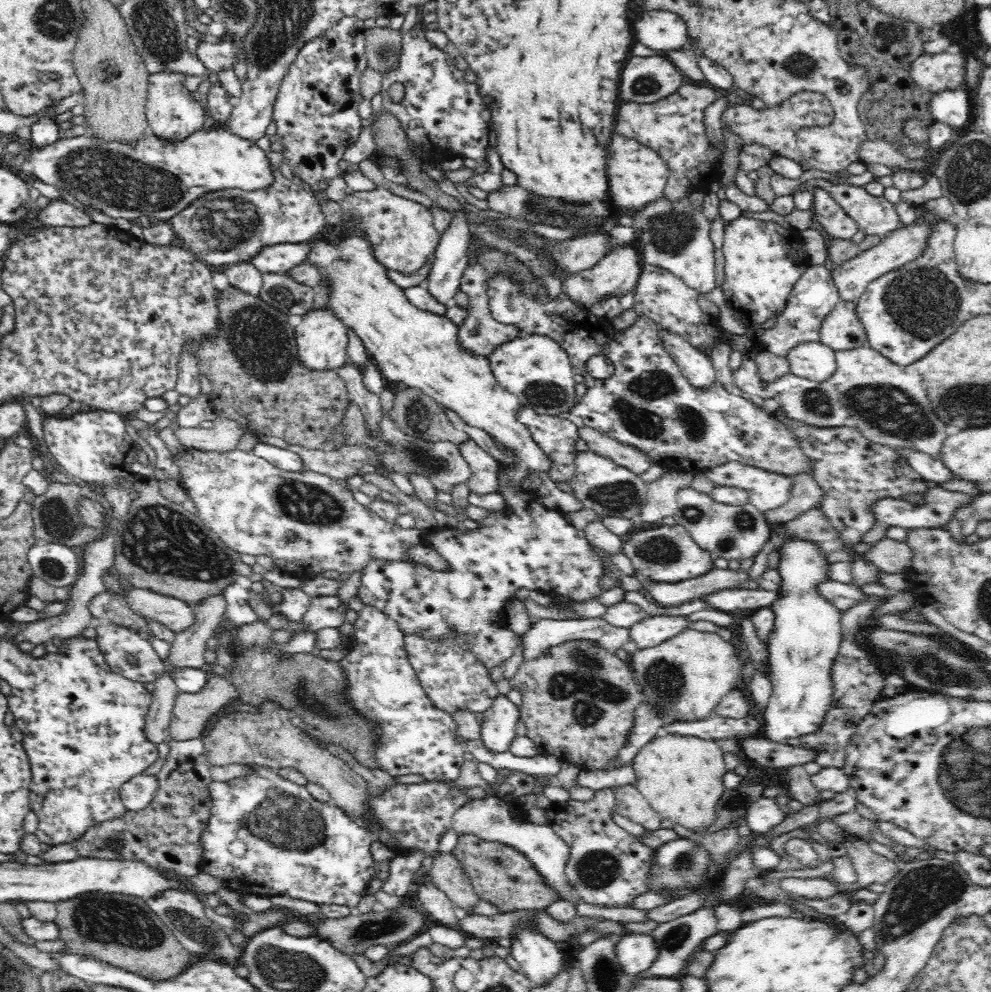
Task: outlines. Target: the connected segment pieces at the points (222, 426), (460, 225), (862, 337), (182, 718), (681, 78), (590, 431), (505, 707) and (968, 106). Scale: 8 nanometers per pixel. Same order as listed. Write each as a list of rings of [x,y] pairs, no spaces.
[[[218,413],[213,428],[181,428],[174,434],[185,448],[230,453],[237,450],[238,440],[244,434],[244,427],[232,418]]]
[[[454,211],[454,217],[449,224],[449,228],[440,236],[439,243],[434,250],[435,260],[424,285],[442,303],[448,302],[458,292],[463,272],[469,265],[467,254],[465,254],[467,238],[471,234],[468,223],[466,213]]]
[[[840,298],[819,331],[819,341],[835,351],[858,348],[869,342],[864,324],[856,312],[855,301]]]
[[[212,674],[206,682],[206,686],[196,693],[179,692],[175,698],[172,720],[169,726],[169,736],[174,741],[188,741],[201,739],[202,730],[206,730],[212,716],[216,716],[222,709],[228,708],[234,700],[240,699],[240,689],[234,685],[228,676]]]
[[[663,53],[646,58],[631,56],[620,74],[620,96],[626,102],[657,102],[675,94],[687,82],[683,72]]]
[[[584,425],[578,432],[579,438],[586,442],[589,449],[610,458],[611,461],[636,474],[644,474],[653,463],[656,463],[648,456],[648,453],[638,447],[610,438],[592,427]]]
[[[498,694],[492,706],[483,711],[483,714],[480,731],[482,731],[481,739],[484,745],[494,751],[508,751],[515,737],[516,724],[520,720],[521,713],[518,706],[508,695]]]
[[[961,87],[934,93],[929,110],[933,122],[938,121],[952,128],[964,128],[974,113],[972,113],[973,94]]]

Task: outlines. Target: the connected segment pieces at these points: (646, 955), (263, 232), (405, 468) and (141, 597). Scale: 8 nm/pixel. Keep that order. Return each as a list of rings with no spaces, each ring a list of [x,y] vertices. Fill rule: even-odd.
[[[628,934],[616,943],[617,964],[624,974],[638,974],[646,970],[657,957],[653,938],[648,934]]]
[[[269,162],[272,184],[258,190],[226,189],[208,190],[169,218],[170,228],[189,246],[197,259],[216,270],[228,270],[228,266],[250,261],[264,248],[284,243],[311,241],[322,232],[324,214],[317,200],[286,178],[278,164]]]
[[[354,401],[347,404],[343,417],[341,418],[342,442],[338,444],[340,448],[344,446],[358,446],[360,450],[366,452],[366,460],[340,460],[340,450],[330,450],[330,452],[320,452],[302,445],[290,447],[292,452],[298,453],[304,461],[304,467],[318,474],[325,474],[332,478],[350,478],[356,474],[380,474],[388,476],[392,472],[402,474],[404,478],[409,478],[412,474],[419,474],[429,480],[429,483],[440,492],[451,493],[456,486],[467,484],[472,478],[472,471],[468,461],[462,456],[459,445],[450,441],[428,441],[424,438],[416,438],[412,434],[406,434],[392,419],[388,410],[381,410],[381,417],[377,422],[377,431],[372,433],[368,427],[366,415],[362,408]]]
[[[130,589],[125,604],[136,614],[146,615],[175,633],[196,624],[196,613],[187,602],[148,589]]]

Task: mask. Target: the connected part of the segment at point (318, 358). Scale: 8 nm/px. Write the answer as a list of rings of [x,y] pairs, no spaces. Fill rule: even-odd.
[[[325,306],[320,310],[306,311],[295,330],[300,362],[310,369],[336,370],[340,365],[343,365],[348,361],[349,336],[347,335],[347,328],[332,307]]]

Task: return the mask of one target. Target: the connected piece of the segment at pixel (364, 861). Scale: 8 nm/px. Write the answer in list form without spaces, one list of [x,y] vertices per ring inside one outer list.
[[[262,766],[230,781],[212,781],[208,791],[214,807],[202,832],[204,858],[200,870],[219,878],[223,884],[238,892],[266,897],[288,895],[316,904],[340,904],[351,910],[358,908],[366,888],[376,878],[378,864],[372,858],[372,833],[355,823],[338,806],[316,800],[305,785],[288,782],[274,770]]]

